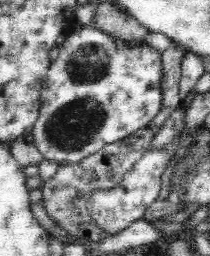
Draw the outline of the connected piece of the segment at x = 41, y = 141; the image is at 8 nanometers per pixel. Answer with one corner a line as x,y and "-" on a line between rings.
86,24
79,28
70,28
56,60
50,63
47,75
42,83
41,104
37,122
31,131
37,150
43,159
60,165
79,164
104,146
118,142
141,130
152,121
160,110
160,78
162,61
160,54
149,45
128,46
126,42
117,42
110,34
94,29

